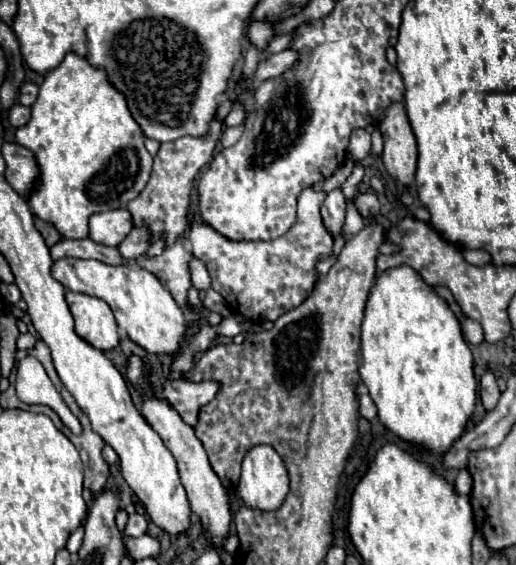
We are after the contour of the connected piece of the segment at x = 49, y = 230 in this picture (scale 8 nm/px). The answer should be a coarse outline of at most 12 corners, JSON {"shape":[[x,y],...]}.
{"shape":[[34,215],[34,225],[44,237],[48,247],[62,239],[54,225],[38,219]]}

